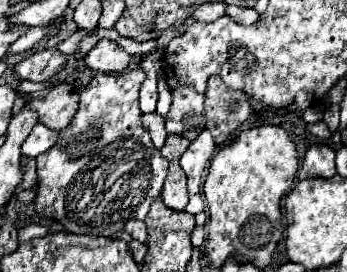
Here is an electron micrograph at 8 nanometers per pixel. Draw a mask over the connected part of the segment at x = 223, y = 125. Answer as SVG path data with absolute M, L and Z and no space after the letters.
M220 77L208 79L206 89L206 129L212 133L216 145L226 145L238 127L252 115L248 97L240 91L228 89Z

